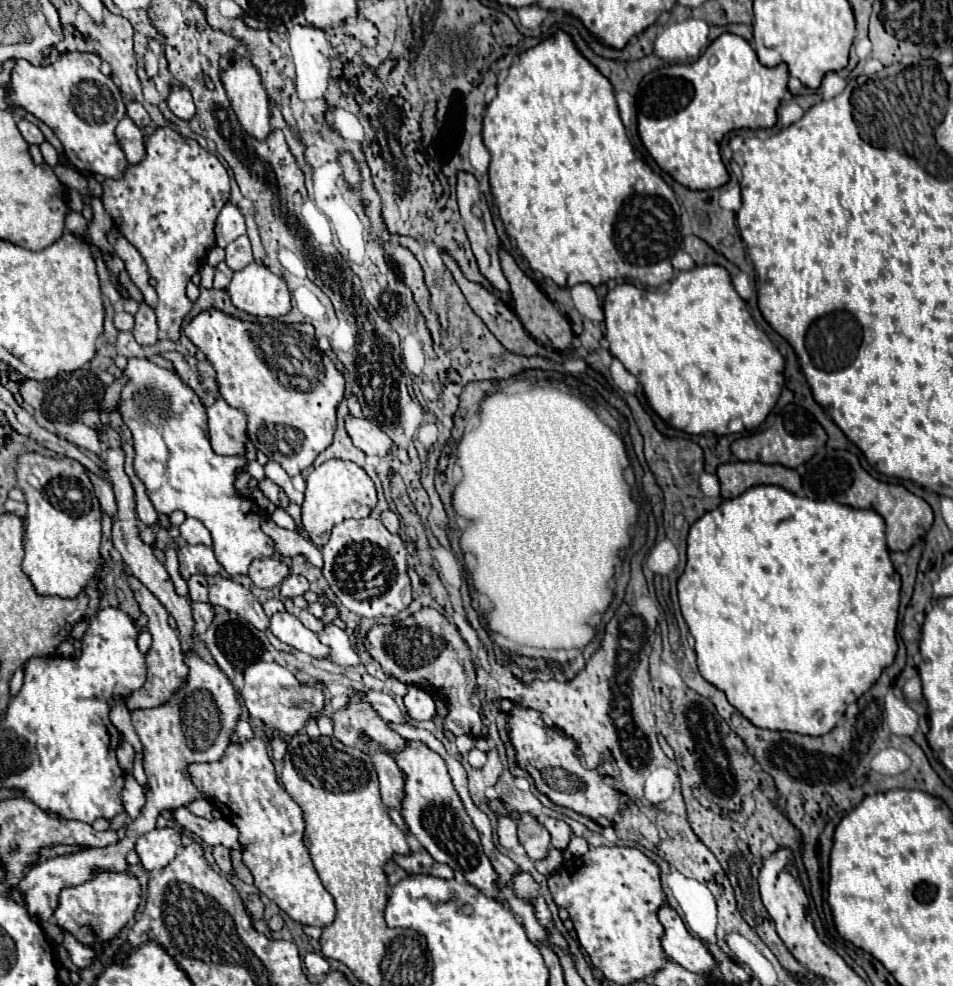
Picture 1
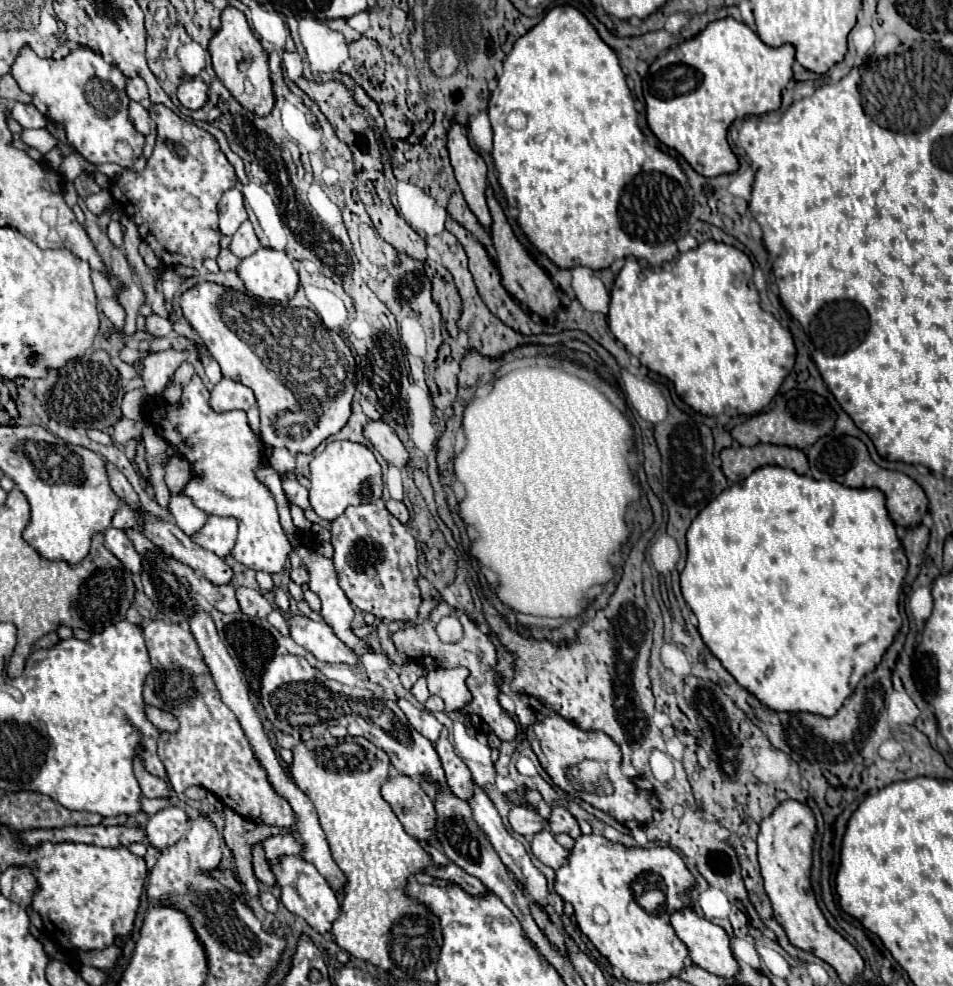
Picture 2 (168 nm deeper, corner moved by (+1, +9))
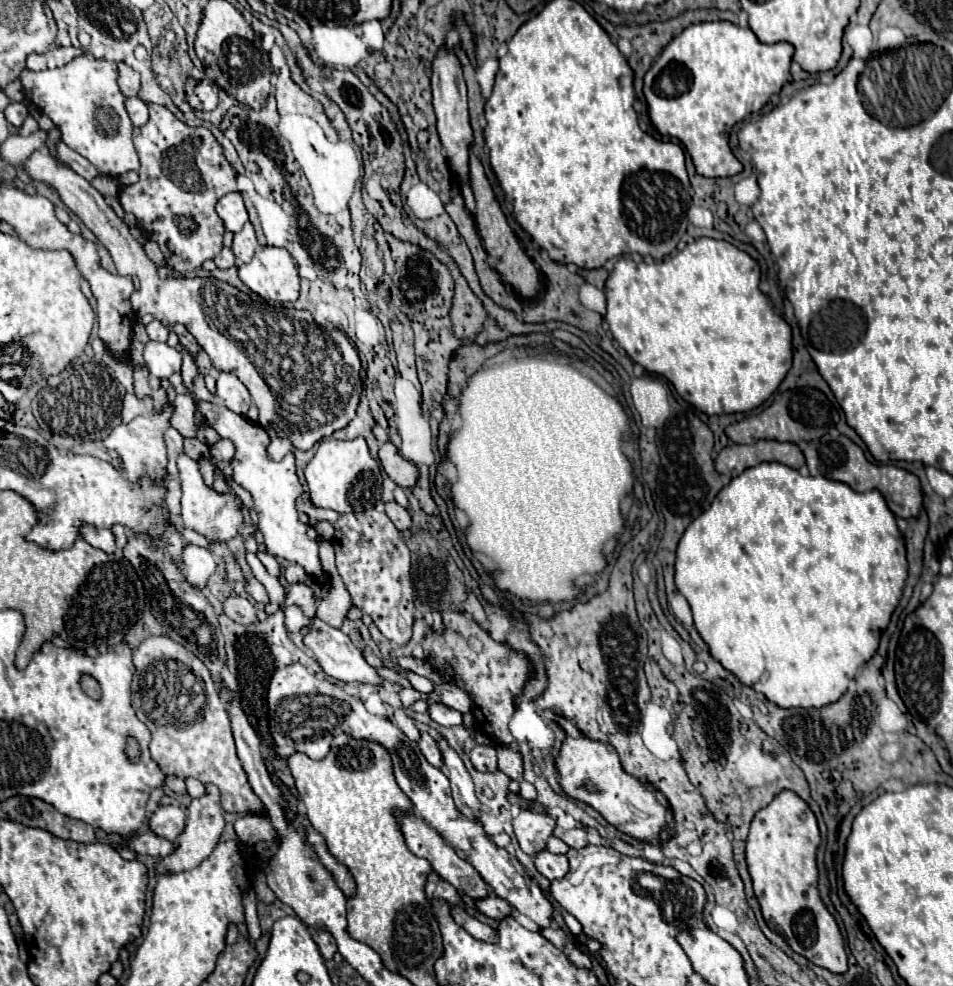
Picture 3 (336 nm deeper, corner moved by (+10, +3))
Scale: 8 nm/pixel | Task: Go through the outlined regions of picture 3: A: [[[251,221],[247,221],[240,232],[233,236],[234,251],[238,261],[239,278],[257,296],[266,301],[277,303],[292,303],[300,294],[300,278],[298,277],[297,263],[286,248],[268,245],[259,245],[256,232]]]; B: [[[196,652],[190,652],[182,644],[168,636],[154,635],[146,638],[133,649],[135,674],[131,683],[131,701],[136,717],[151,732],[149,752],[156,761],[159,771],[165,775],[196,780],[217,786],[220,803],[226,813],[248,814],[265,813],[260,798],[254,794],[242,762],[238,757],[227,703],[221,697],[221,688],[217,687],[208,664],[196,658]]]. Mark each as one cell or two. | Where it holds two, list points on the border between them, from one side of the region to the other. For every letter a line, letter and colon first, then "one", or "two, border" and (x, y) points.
A: two, border (259, 245), (254, 250), (253, 256), (249, 261), (238, 264)
B: one

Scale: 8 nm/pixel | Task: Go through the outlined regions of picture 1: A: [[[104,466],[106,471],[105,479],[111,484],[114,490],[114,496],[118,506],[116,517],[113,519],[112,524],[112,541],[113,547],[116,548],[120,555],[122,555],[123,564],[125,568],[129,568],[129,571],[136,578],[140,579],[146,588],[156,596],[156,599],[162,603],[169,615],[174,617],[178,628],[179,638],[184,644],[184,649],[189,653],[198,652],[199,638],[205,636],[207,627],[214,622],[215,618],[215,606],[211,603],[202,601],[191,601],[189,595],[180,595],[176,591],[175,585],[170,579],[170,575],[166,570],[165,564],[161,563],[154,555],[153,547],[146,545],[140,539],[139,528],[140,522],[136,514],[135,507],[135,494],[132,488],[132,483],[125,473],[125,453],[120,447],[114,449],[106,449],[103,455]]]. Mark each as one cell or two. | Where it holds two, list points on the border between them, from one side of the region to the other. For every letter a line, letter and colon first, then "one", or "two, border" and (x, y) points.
A: two, border (192, 602), (190, 605), (194, 632), (199, 637)

